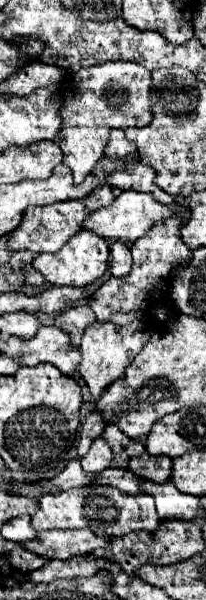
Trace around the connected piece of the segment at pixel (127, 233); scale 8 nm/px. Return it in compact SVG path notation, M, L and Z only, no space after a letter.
M122 191L116 201L104 209L98 209L96 213L88 215L88 221L84 221L86 229L96 231L96 235L106 237L106 239L120 239L124 243L132 243L136 239L140 239L142 235L146 235L156 223L164 223L168 217L180 215L182 223L186 225L190 219L190 211L182 205L162 205L160 201L156 201L152 197L152 193L140 193L140 191Z

